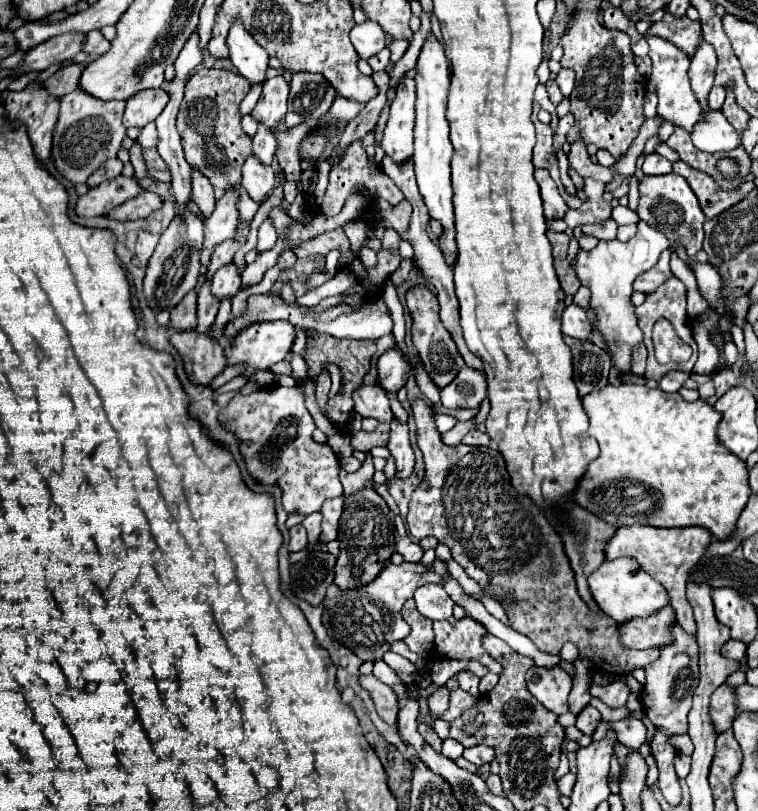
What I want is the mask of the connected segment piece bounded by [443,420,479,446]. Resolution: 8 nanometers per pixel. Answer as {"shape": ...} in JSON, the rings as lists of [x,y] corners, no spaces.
{"shape":[[[475,420],[457,422],[449,432],[445,432],[445,434],[443,434],[443,442],[445,442],[445,444],[449,444],[449,446],[455,446],[455,444],[459,444],[459,442],[463,440],[463,436],[465,436],[467,432],[477,430],[477,426],[479,426],[479,422],[475,422]]]}

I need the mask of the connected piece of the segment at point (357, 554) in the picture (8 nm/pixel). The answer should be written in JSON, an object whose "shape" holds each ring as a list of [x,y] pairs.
{"shape":[[[365,488],[357,494],[345,498],[345,512],[339,524],[339,544],[341,554],[335,564],[335,584],[341,590],[353,590],[355,586],[365,586],[375,580],[375,574],[383,570],[383,566],[391,560],[395,552],[395,526],[393,512],[387,502],[373,490]]]}

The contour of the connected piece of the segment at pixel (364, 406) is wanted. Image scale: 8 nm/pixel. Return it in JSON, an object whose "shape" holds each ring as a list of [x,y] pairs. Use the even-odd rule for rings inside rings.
{"shape":[[[363,384],[353,394],[355,410],[361,416],[377,418],[379,422],[391,422],[393,412],[389,408],[389,396],[379,384]]]}

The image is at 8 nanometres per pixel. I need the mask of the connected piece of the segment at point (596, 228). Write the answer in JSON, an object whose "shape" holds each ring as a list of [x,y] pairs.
{"shape":[[[607,218],[601,224],[587,224],[587,226],[583,226],[583,232],[591,234],[591,236],[595,236],[599,240],[613,240],[615,234],[617,234],[617,222],[613,218]]]}

